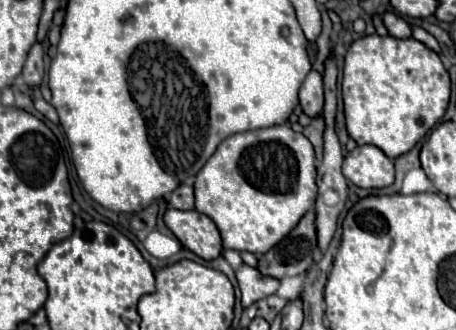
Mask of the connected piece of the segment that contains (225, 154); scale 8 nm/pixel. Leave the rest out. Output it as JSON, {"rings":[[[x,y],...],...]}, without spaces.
{"rings":[[[276,125],[268,129],[244,131],[230,135],[222,141],[216,153],[206,161],[194,181],[194,199],[196,211],[208,215],[222,235],[224,249],[266,253],[282,241],[300,221],[300,217],[314,207],[316,201],[316,165],[314,165],[314,147],[302,135],[292,131],[288,125]]]}

